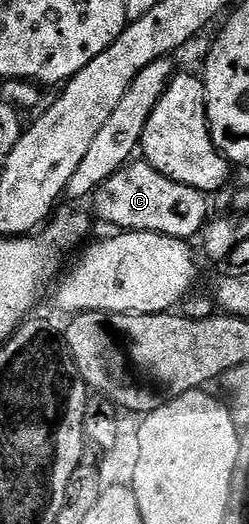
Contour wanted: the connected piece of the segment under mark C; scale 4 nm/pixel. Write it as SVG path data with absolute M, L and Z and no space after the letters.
M133 161L115 172L93 192L91 204L105 223L127 231L158 231L161 235L193 241L210 222L209 203L202 192L182 183L176 183L155 170L150 163Z

